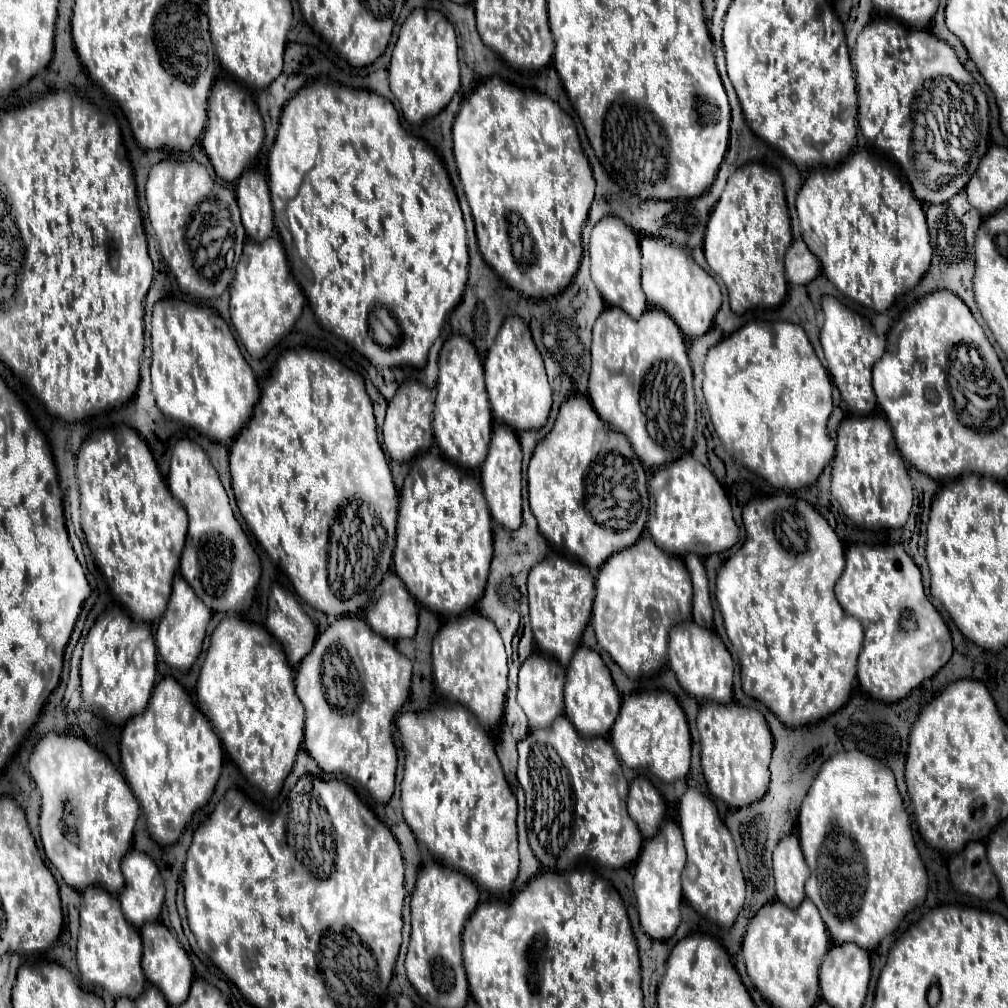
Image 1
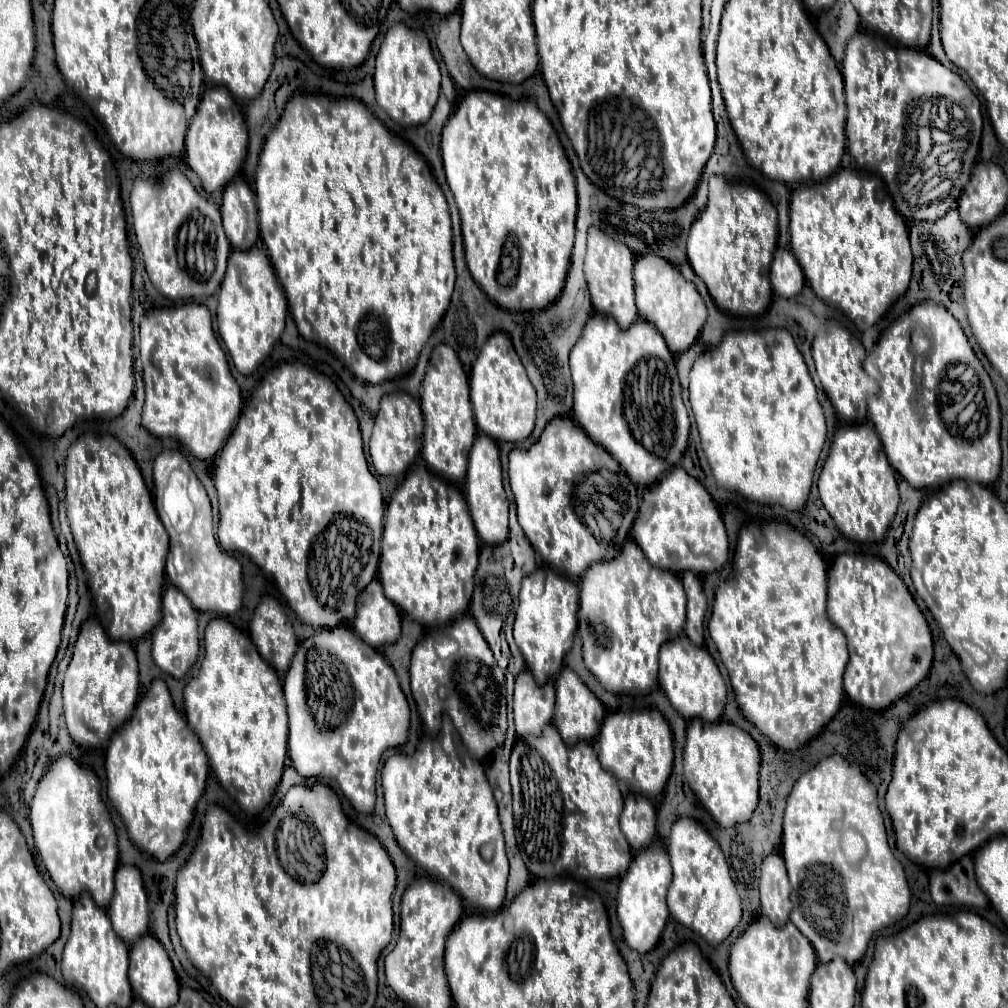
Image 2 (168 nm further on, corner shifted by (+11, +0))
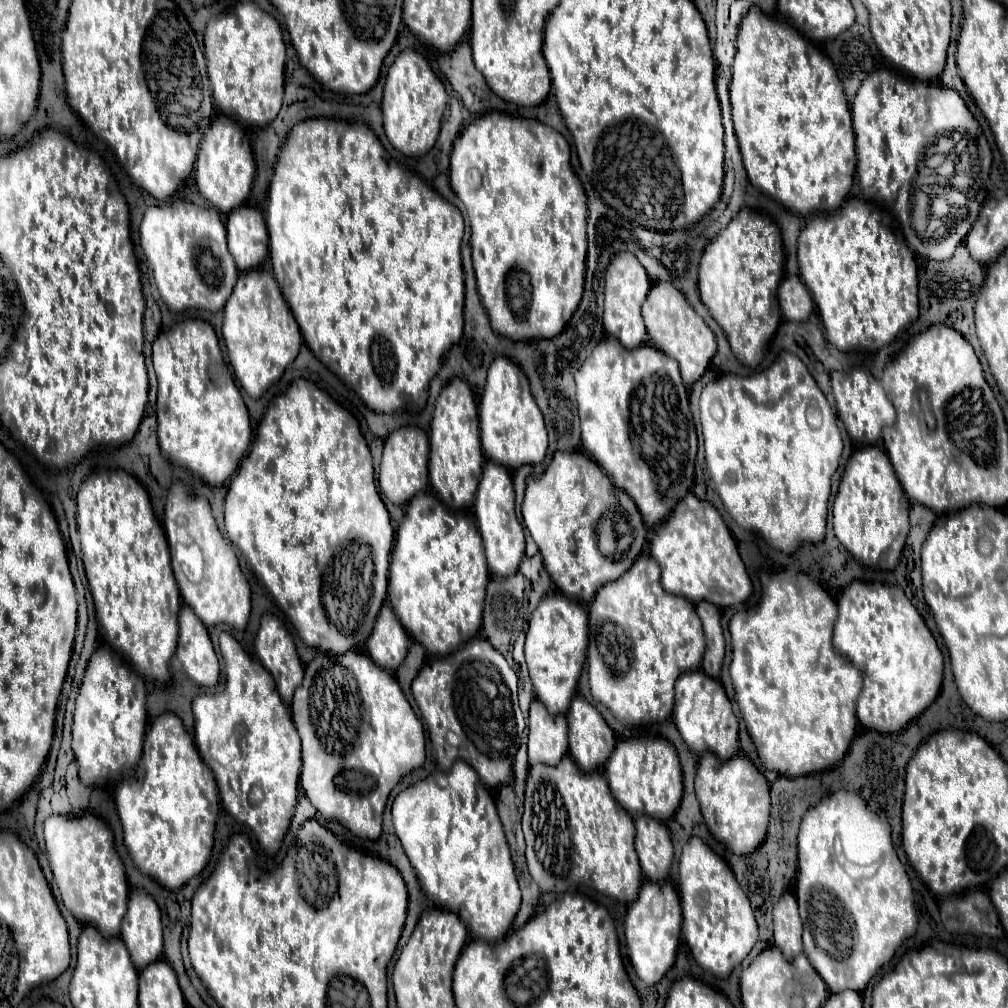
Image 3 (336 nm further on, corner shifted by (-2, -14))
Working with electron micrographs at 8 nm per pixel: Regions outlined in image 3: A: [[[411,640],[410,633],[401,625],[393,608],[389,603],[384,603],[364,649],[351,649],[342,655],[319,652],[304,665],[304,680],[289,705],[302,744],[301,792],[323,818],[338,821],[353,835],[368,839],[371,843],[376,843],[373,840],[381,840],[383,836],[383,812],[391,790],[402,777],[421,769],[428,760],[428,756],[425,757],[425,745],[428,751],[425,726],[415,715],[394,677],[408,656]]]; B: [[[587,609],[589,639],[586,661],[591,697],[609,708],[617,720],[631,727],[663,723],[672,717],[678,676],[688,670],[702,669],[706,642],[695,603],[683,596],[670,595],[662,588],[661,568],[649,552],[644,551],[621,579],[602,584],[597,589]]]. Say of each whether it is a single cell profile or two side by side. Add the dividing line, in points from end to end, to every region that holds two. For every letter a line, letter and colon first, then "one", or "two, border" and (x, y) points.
A: two, border (364, 648), (365, 652), (377, 664), (393, 673)
B: one

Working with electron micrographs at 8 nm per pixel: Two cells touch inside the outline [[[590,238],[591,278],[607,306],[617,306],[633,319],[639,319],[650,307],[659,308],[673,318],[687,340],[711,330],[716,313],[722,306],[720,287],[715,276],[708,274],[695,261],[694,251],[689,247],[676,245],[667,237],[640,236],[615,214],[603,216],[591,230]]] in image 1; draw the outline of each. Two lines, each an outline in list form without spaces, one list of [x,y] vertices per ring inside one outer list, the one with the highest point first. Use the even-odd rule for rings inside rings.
[[[607,214],[591,230],[589,244],[591,278],[604,302],[607,306],[623,309],[633,319],[639,319],[649,309],[642,290],[640,237],[619,216]]]
[[[640,237],[642,255],[642,290],[646,296],[648,307],[659,308],[671,316],[676,326],[679,326],[687,340],[705,334],[714,325],[714,318],[721,309],[722,295],[715,276],[708,274],[695,261],[694,251],[684,245],[676,245],[667,237]]]

